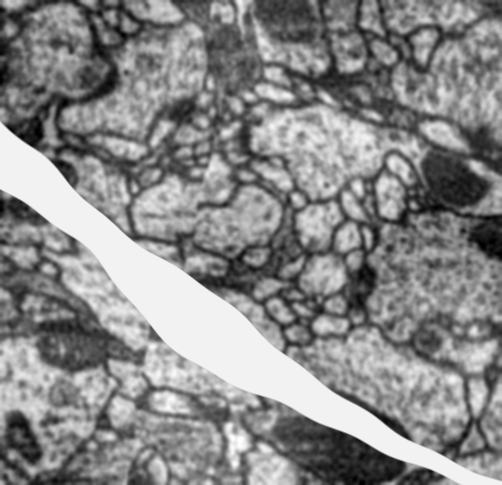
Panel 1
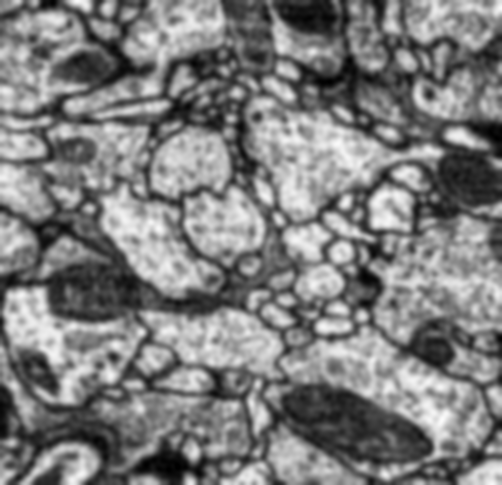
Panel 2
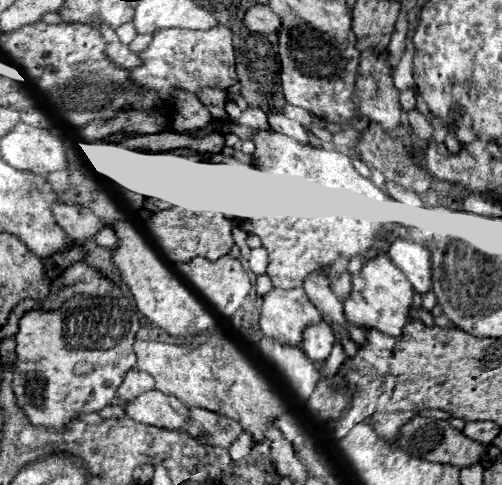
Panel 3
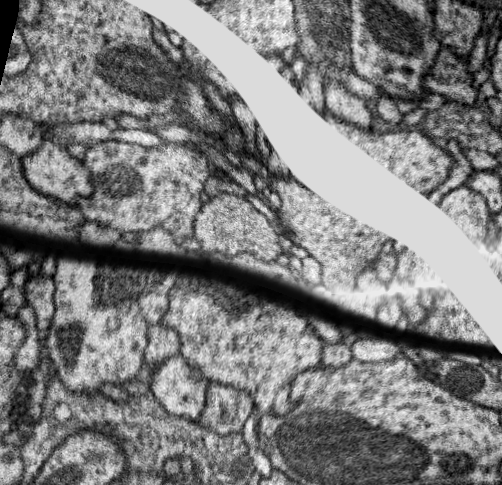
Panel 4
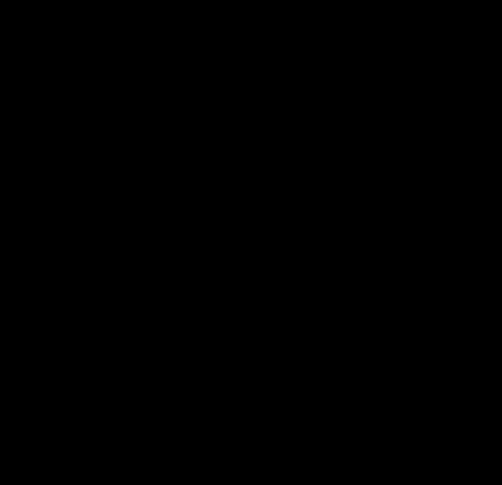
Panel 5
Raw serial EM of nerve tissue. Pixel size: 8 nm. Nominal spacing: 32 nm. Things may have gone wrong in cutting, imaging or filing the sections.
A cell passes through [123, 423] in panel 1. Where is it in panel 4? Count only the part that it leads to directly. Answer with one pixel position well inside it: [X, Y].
[159, 344]

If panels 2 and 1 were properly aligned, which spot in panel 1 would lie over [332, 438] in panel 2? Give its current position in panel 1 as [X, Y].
[327, 466]

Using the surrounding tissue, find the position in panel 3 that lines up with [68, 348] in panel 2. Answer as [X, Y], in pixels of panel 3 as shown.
[71, 375]

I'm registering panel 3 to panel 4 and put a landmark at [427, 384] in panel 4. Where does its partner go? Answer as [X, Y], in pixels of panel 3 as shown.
[386, 453]

